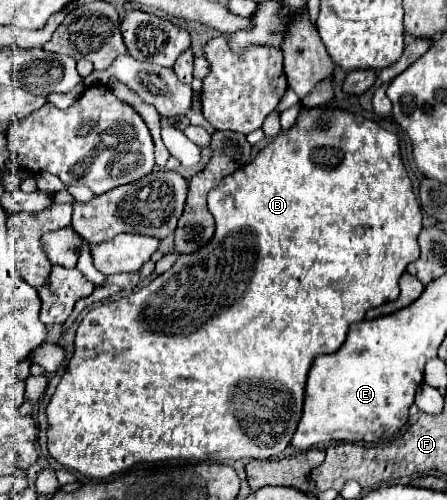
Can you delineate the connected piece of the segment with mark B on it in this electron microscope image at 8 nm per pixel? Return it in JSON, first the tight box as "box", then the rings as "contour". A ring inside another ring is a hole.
{"box":[47,108,421,478],"contour":[[[309,108],[307,112],[301,112],[299,118],[297,118],[297,124],[289,130],[283,130],[269,146],[265,146],[257,158],[247,164],[245,168],[233,172],[231,176],[223,178],[221,184],[217,188],[213,188],[209,192],[209,212],[213,214],[215,218],[215,234],[213,238],[203,246],[199,248],[199,252],[193,252],[193,254],[183,254],[177,258],[177,262],[167,270],[163,272],[161,276],[157,276],[151,284],[143,286],[139,292],[135,294],[129,294],[129,296],[123,296],[123,298],[117,298],[113,302],[107,302],[103,306],[97,306],[93,310],[89,310],[89,314],[83,318],[83,322],[79,324],[77,328],[77,336],[75,336],[75,350],[73,350],[73,356],[69,360],[69,366],[67,366],[67,372],[63,374],[49,406],[47,406],[47,446],[49,446],[49,454],[63,466],[71,468],[71,470],[77,470],[85,476],[93,476],[93,478],[107,478],[111,474],[117,474],[122,470],[129,469],[133,465],[139,462],[157,462],[157,460],[171,460],[171,458],[185,458],[185,460],[215,460],[215,462],[221,462],[221,460],[241,460],[241,458],[247,458],[247,460],[267,460],[271,456],[277,456],[281,454],[289,442],[291,442],[291,436],[299,424],[299,418],[301,418],[301,410],[303,410],[303,396],[305,396],[305,378],[307,378],[307,372],[313,364],[313,360],[321,354],[333,354],[335,350],[339,350],[347,338],[347,332],[349,332],[349,326],[353,322],[359,322],[365,318],[365,312],[373,306],[381,306],[385,302],[391,302],[399,296],[399,278],[401,274],[407,270],[407,264],[415,262],[419,258],[419,232],[421,232],[421,208],[417,204],[417,198],[413,198],[413,190],[411,190],[411,180],[407,176],[407,170],[401,162],[401,154],[399,154],[399,138],[387,130],[383,130],[379,124],[375,124],[373,120],[365,120],[363,116],[359,114],[351,114],[351,112],[343,112],[343,110],[319,110],[319,108]]]}

